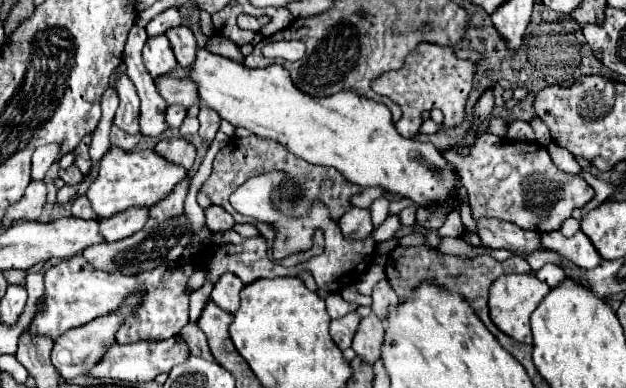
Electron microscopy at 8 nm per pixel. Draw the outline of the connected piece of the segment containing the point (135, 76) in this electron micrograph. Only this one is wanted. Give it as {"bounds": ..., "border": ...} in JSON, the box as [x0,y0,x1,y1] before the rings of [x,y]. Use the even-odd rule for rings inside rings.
{"bounds":[123,25,167,137],"border":[[[133,25],[133,29],[129,31],[129,37],[127,37],[127,43],[125,43],[123,61],[127,66],[127,75],[133,79],[135,87],[137,87],[137,95],[141,99],[141,111],[139,111],[141,133],[157,137],[167,129],[165,127],[167,105],[161,99],[161,95],[157,93],[157,89],[153,85],[153,77],[149,75],[149,71],[141,61],[141,49],[143,49],[145,39],[147,39],[145,27]]]}

